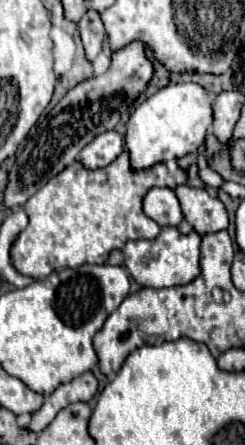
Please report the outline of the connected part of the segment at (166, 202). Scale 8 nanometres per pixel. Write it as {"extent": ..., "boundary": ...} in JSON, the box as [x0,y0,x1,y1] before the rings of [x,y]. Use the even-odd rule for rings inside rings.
{"extent":[143,189,183,227],"boundary":[[[151,189],[143,199],[143,211],[159,227],[177,227],[183,219],[177,195],[173,189]]]}

